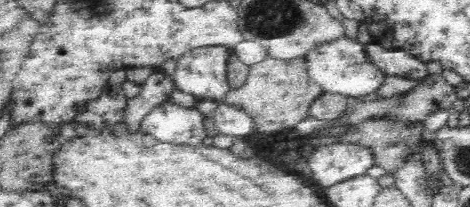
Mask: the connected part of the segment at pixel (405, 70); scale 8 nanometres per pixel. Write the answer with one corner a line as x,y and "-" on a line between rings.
371,42
365,45
368,57
386,75
395,75
411,80
425,80
430,74
427,64
402,50
387,50

